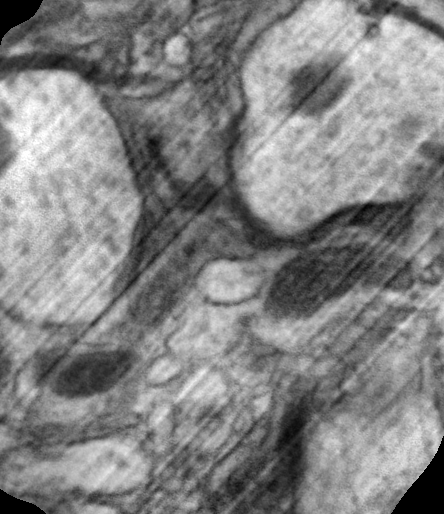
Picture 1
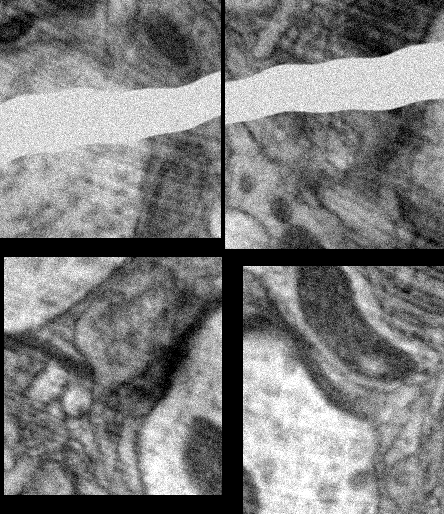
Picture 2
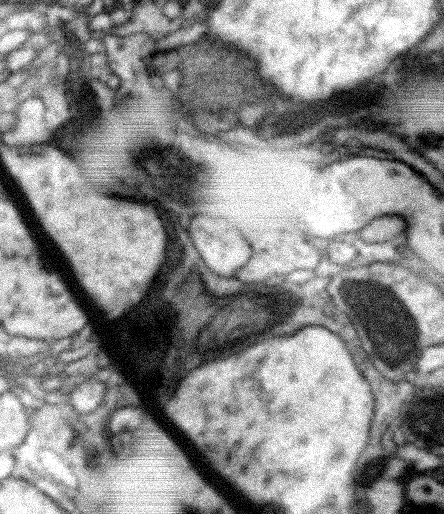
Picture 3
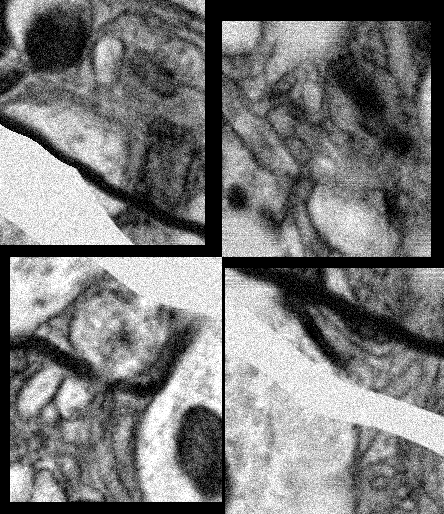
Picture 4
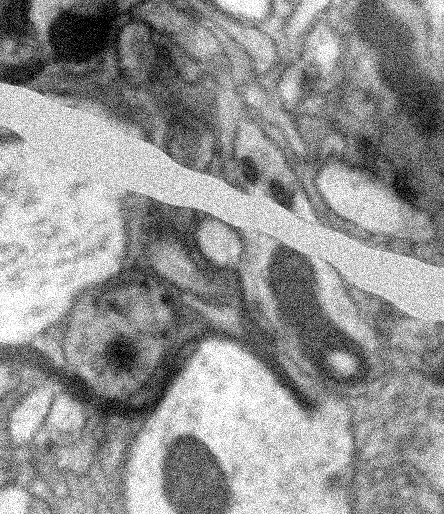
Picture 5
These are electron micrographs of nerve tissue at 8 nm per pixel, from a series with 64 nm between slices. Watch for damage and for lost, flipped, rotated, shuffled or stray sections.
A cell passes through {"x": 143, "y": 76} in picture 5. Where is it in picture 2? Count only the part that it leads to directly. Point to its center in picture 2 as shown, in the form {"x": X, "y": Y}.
{"x": 121, "y": 5}

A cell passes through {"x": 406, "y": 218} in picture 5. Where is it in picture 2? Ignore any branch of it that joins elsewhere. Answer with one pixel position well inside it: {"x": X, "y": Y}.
{"x": 354, "y": 209}

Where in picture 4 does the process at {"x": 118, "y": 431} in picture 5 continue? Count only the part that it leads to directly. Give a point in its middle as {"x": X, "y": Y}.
{"x": 122, "y": 429}

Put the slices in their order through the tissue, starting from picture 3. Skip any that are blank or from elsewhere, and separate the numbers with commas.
3, 1, 2, 4, 5

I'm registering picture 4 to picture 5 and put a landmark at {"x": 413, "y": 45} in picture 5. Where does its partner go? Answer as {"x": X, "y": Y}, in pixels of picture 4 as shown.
{"x": 388, "y": 110}

